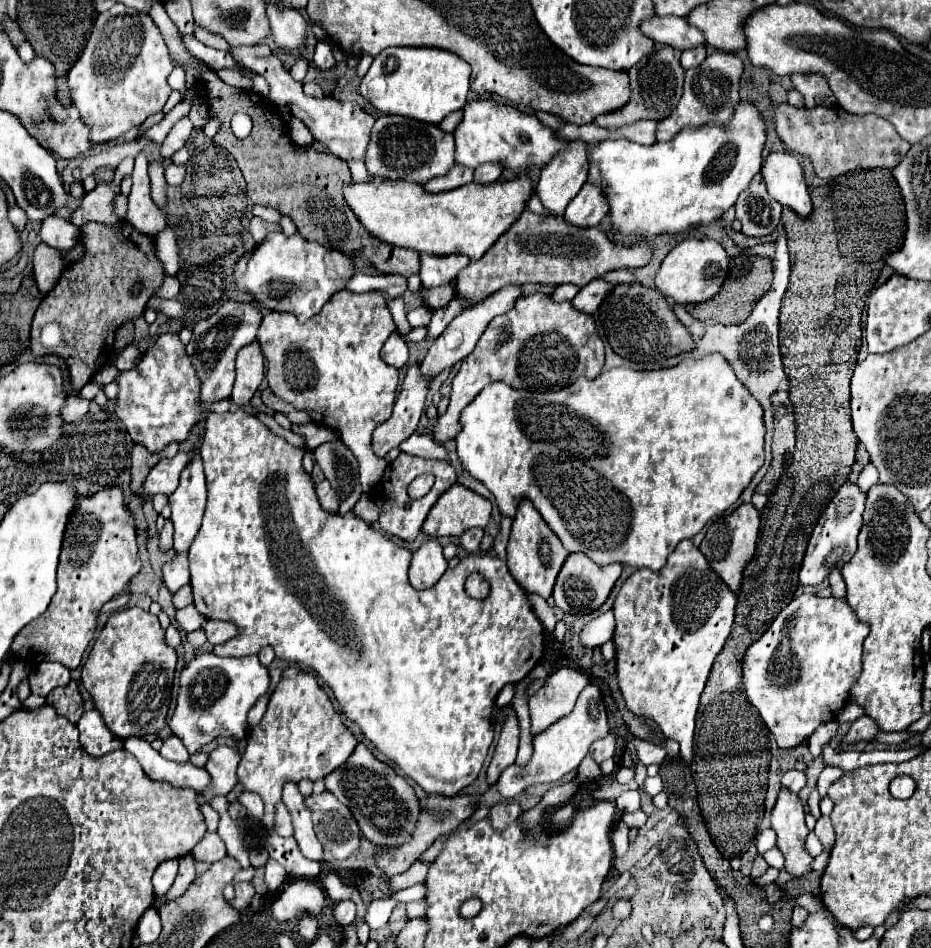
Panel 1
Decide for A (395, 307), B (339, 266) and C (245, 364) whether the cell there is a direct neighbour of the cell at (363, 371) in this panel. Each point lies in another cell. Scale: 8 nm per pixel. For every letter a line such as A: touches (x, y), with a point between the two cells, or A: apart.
A: touches (391, 315)
B: touches (309, 317)
C: touches (263, 356)

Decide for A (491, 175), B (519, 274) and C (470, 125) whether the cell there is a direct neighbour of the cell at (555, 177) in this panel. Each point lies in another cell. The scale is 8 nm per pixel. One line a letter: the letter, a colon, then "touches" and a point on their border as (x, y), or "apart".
A: apart
B: touches (554, 216)
C: touches (556, 155)

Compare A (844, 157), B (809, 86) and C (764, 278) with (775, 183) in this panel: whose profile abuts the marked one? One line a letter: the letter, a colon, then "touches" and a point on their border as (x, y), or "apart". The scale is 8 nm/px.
A: touches (792, 153)
B: apart
C: apart

